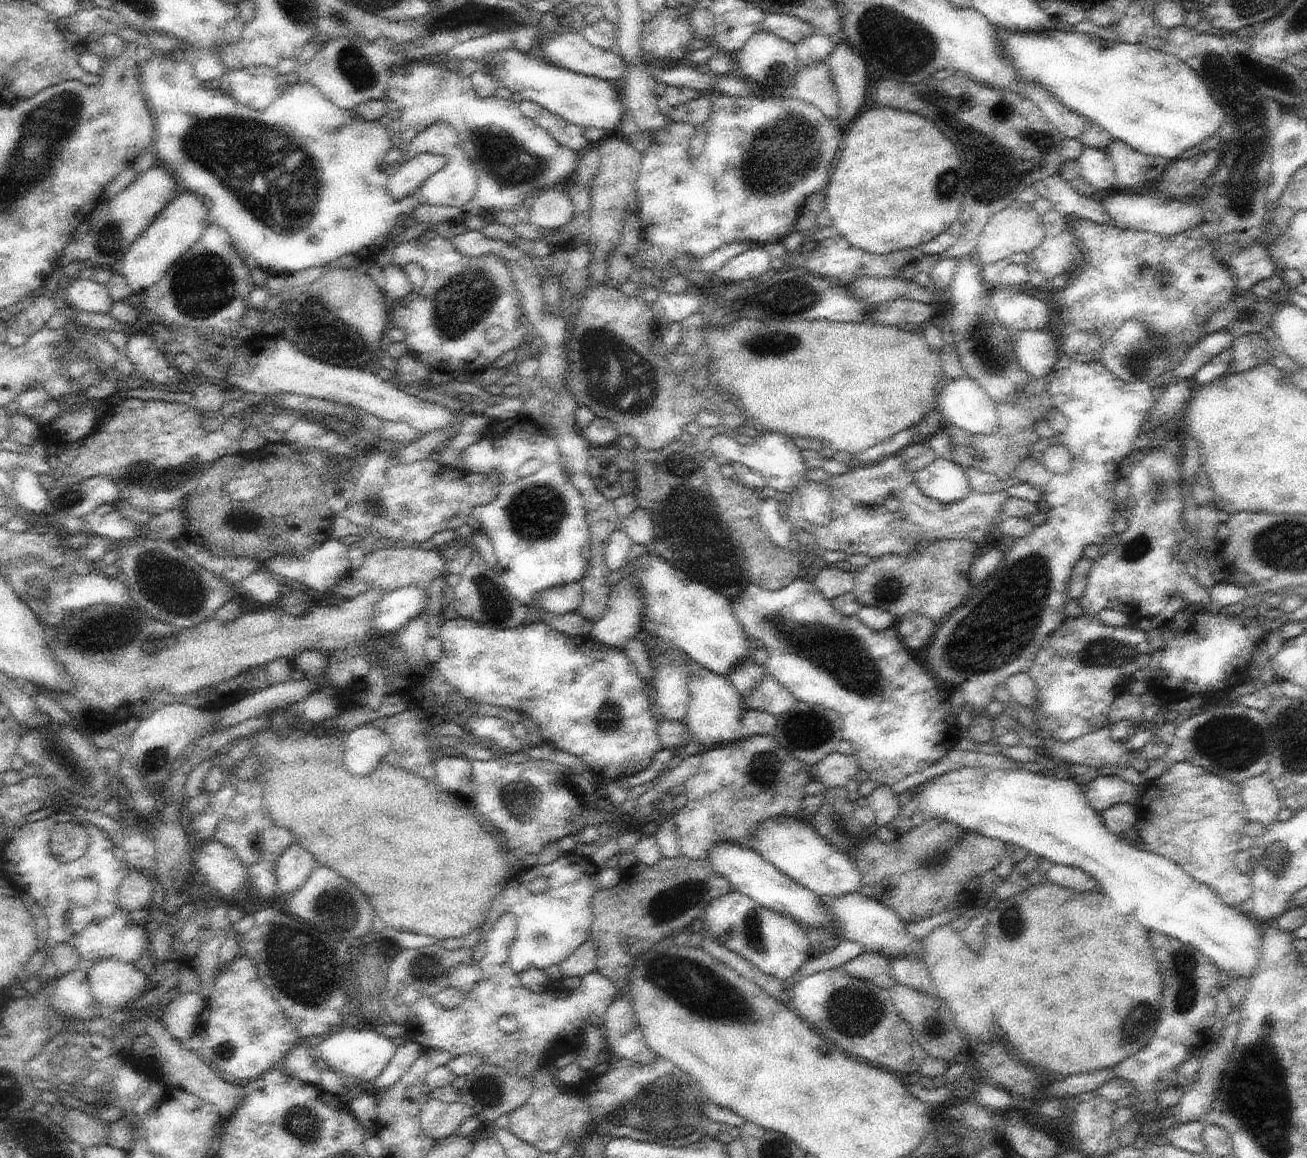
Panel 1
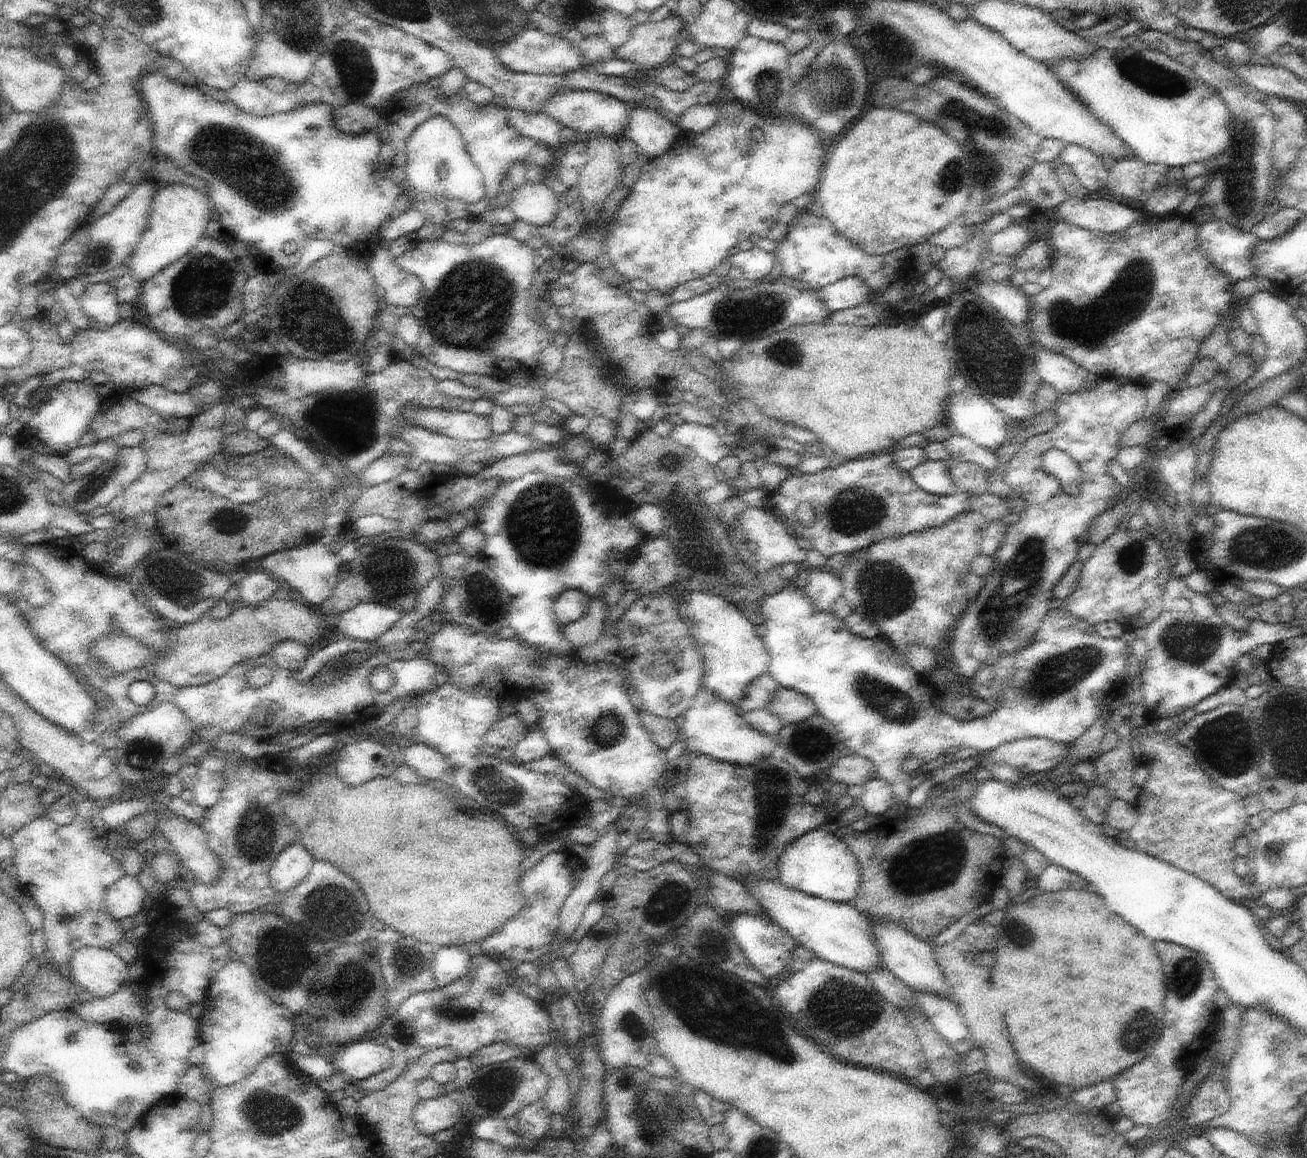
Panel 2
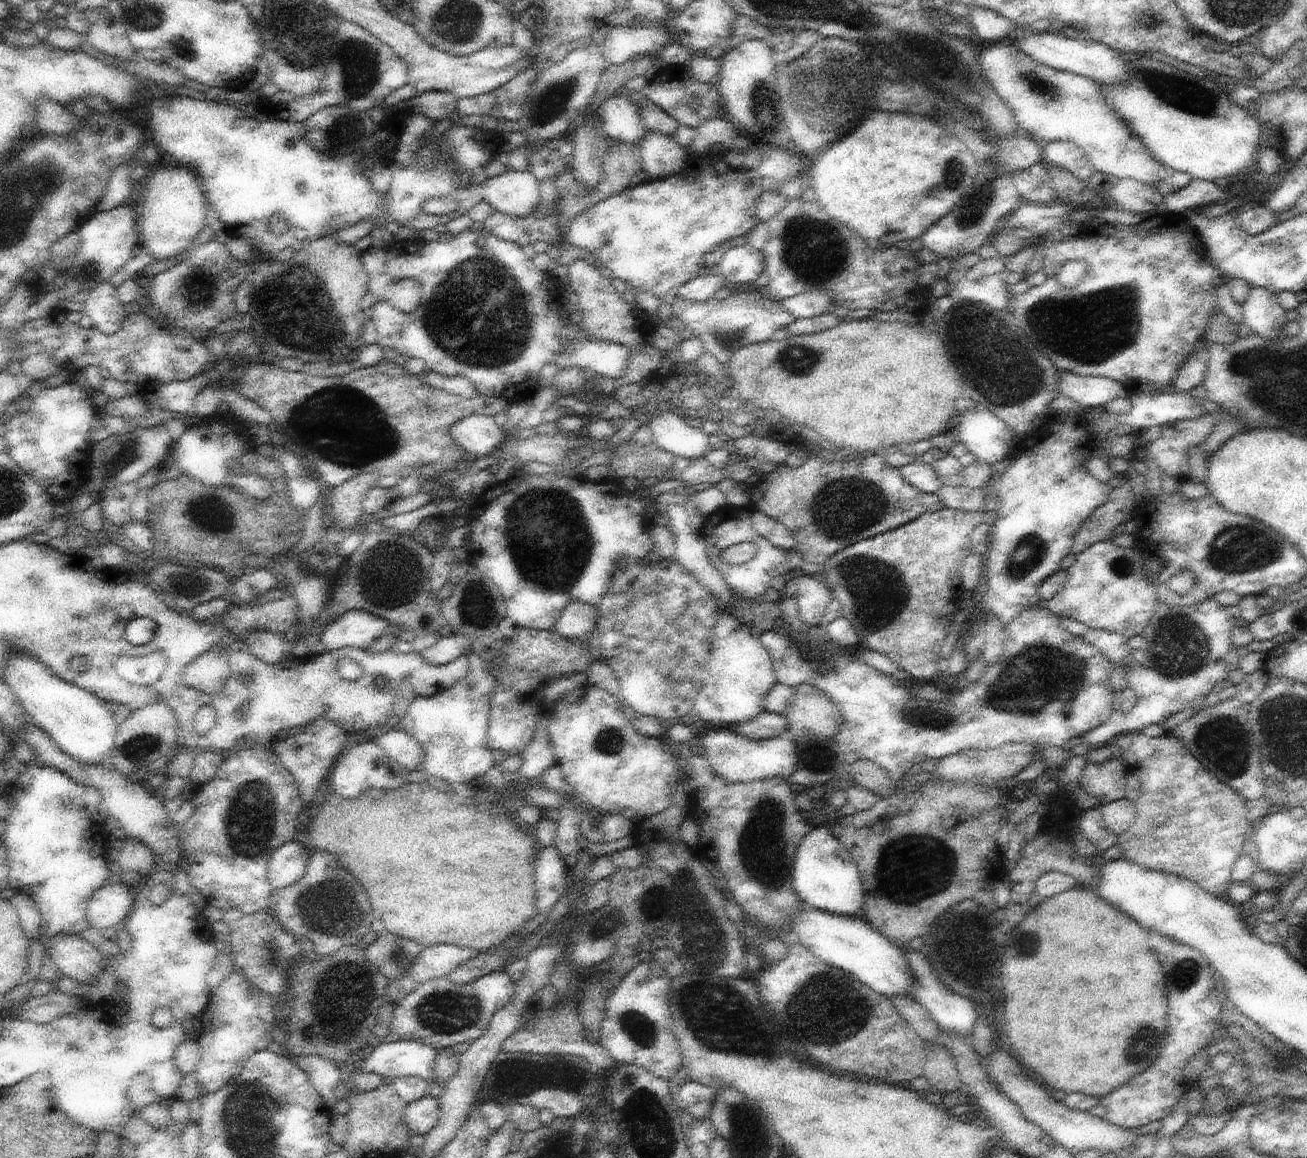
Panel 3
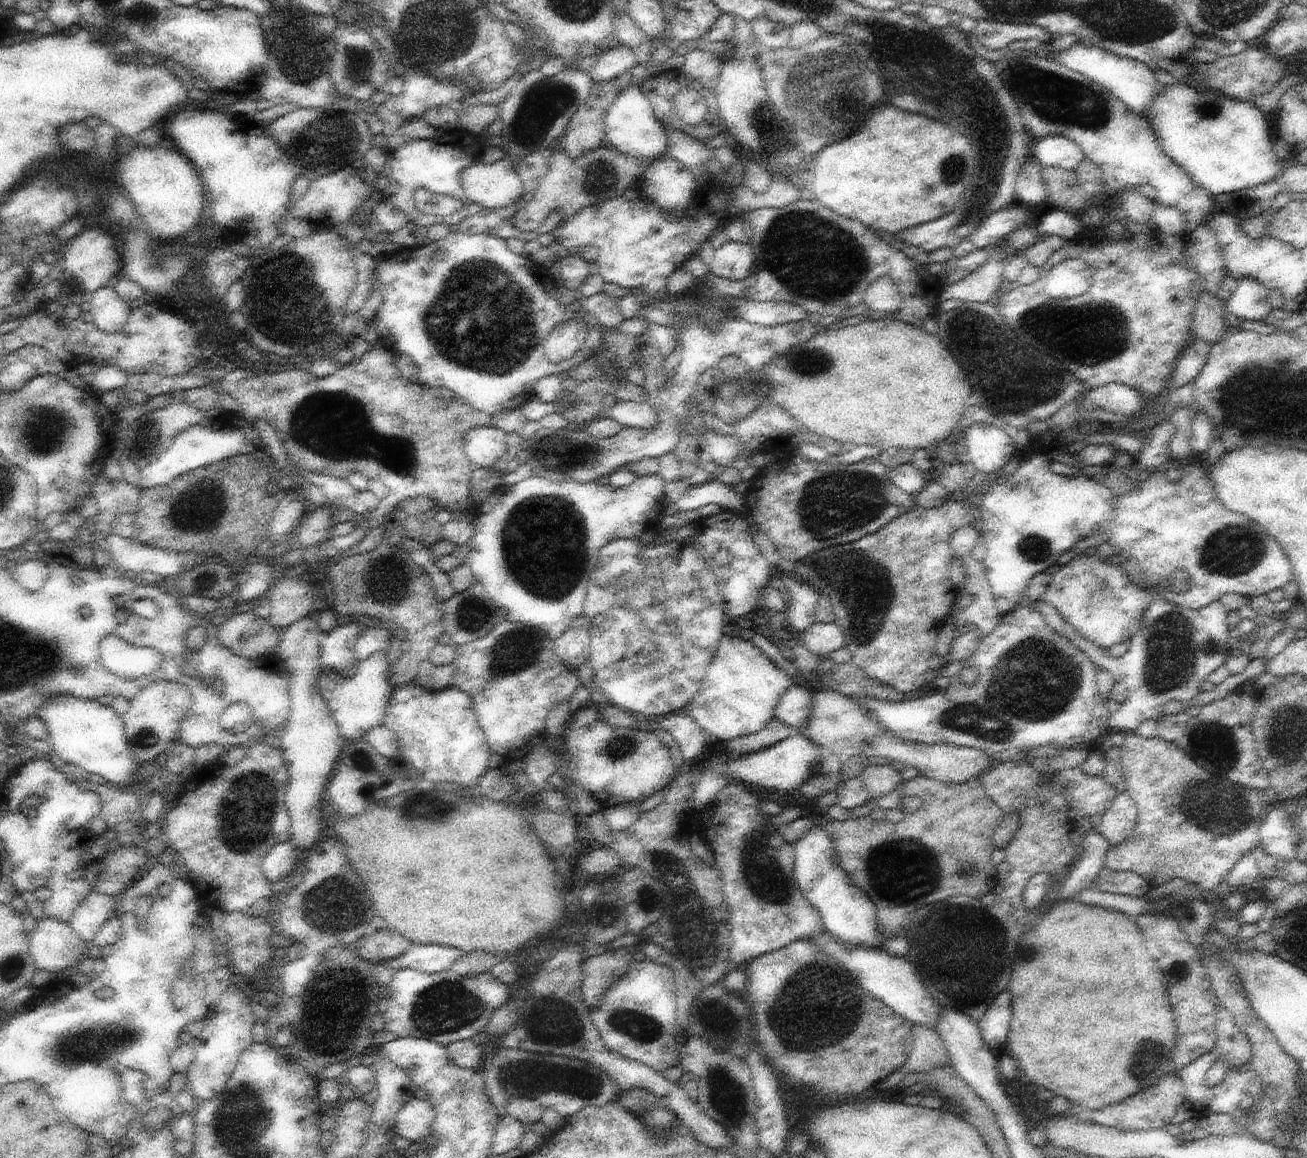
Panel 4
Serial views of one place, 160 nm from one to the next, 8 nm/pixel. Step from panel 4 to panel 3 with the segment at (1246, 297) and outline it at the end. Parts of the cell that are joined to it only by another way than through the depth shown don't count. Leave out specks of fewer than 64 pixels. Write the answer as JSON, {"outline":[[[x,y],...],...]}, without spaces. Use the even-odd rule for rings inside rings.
{"outline":[[[1253,287],[1242,306],[1243,324],[1262,338],[1284,337],[1282,332],[1286,324],[1286,310],[1282,308],[1275,293],[1261,287]]]}

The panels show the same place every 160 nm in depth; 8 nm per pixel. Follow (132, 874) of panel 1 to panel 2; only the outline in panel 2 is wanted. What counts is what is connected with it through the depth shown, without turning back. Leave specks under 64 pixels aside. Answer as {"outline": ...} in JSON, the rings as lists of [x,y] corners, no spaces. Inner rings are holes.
{"outline":[[[124,875],[110,886],[106,893],[107,909],[116,920],[134,918],[146,908],[147,892],[133,875]]]}

